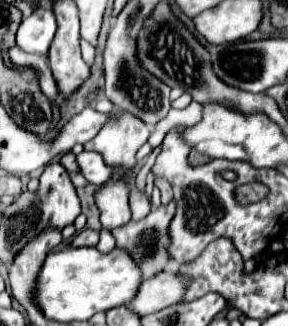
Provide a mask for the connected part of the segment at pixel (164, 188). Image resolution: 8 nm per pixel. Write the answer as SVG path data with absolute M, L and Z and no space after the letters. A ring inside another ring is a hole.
M156 178L156 182L154 182L158 188L160 188L160 192L162 192L162 204L168 204L173 199L173 189L171 184L166 180L166 178Z

